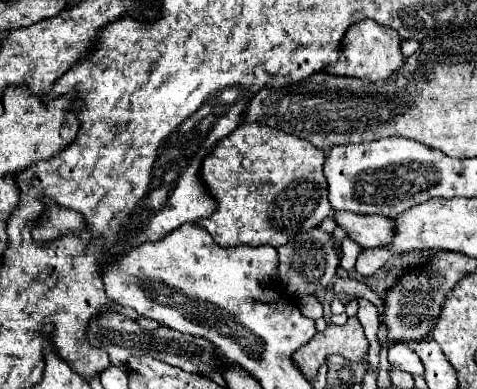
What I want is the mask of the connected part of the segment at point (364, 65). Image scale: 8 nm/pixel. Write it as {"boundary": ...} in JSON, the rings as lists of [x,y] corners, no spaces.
{"boundary":[[[359,20],[343,36],[341,58],[335,64],[327,66],[325,72],[335,76],[353,76],[369,82],[379,82],[387,80],[395,70],[399,70],[399,66],[403,66],[403,60],[405,56],[401,52],[401,38],[399,34],[395,34],[395,30],[391,30],[389,26],[379,26],[371,20]]]}

